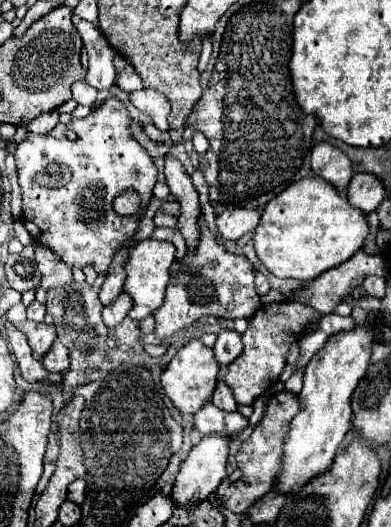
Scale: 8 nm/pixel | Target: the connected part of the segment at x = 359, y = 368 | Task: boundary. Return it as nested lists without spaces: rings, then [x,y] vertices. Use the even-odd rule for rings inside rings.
[[[356,328],[350,332],[338,332],[310,358],[304,370],[304,388],[298,394],[302,412],[292,418],[288,438],[284,442],[282,470],[276,478],[274,490],[288,494],[300,490],[310,478],[330,470],[330,462],[336,456],[346,432],[352,424],[350,396],[366,374],[372,356],[374,334],[368,328]]]

